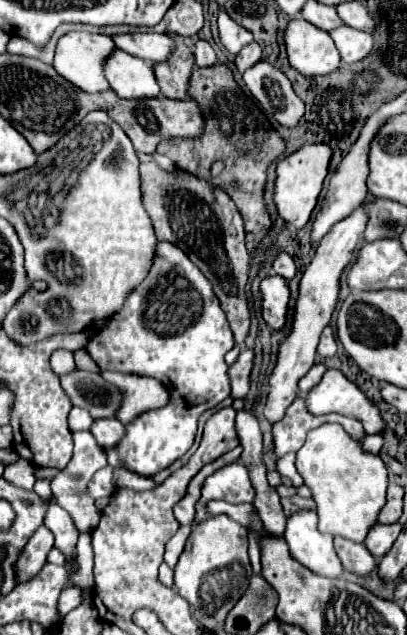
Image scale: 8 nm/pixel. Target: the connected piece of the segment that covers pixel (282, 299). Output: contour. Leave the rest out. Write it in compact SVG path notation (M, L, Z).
M267 276L261 282L261 294L263 294L263 318L267 326L271 330L283 330L291 298L287 280L281 276Z

